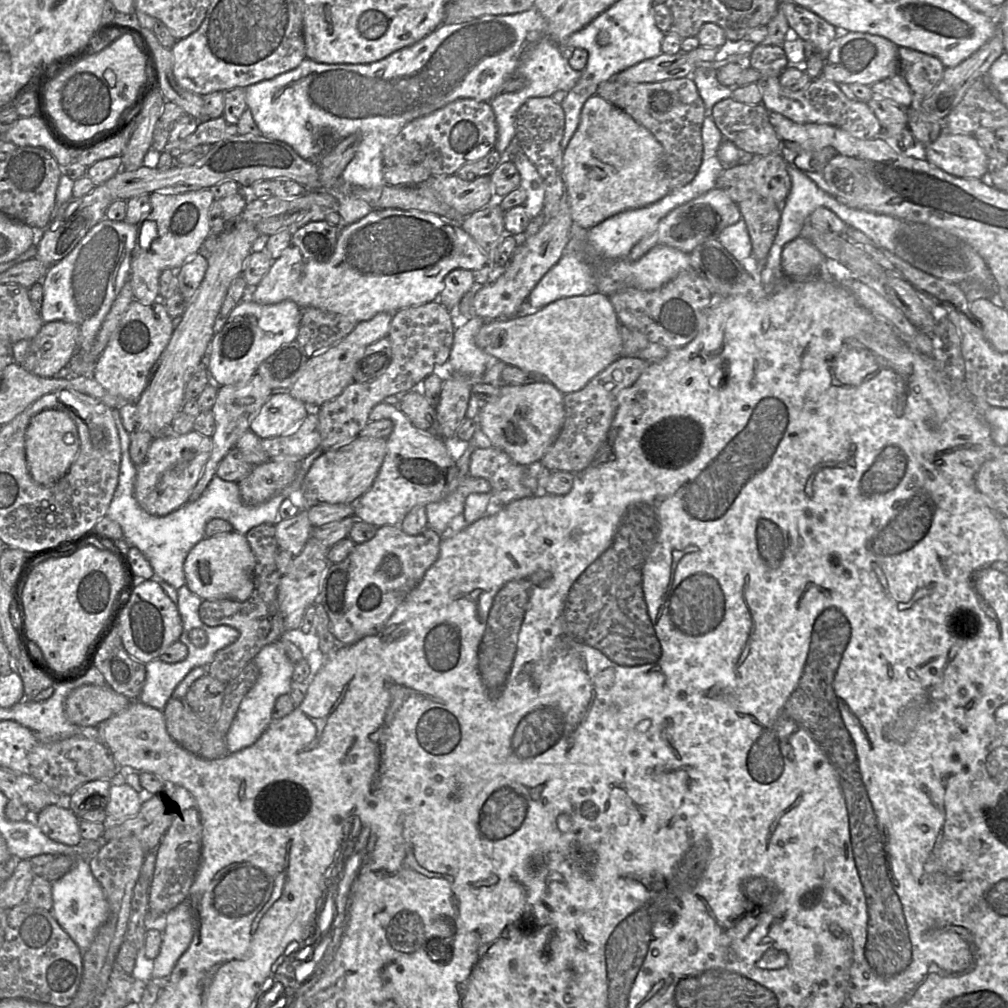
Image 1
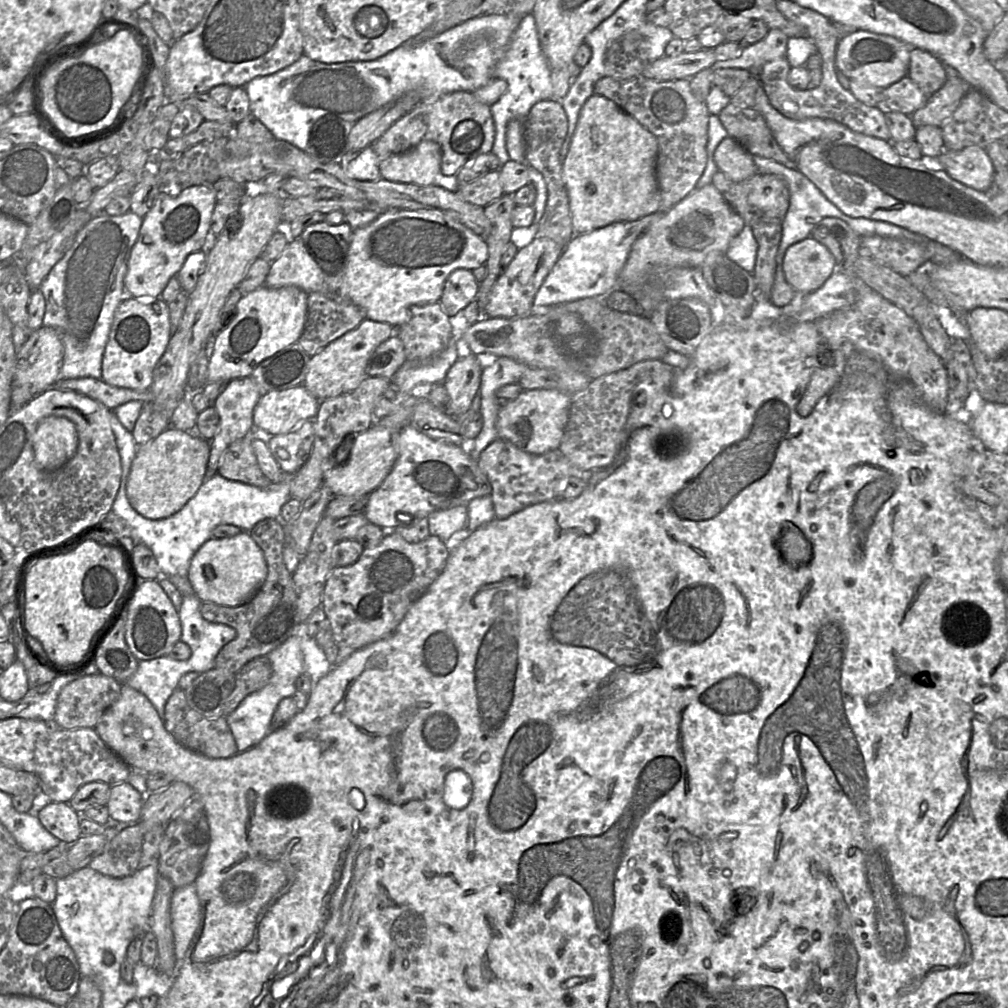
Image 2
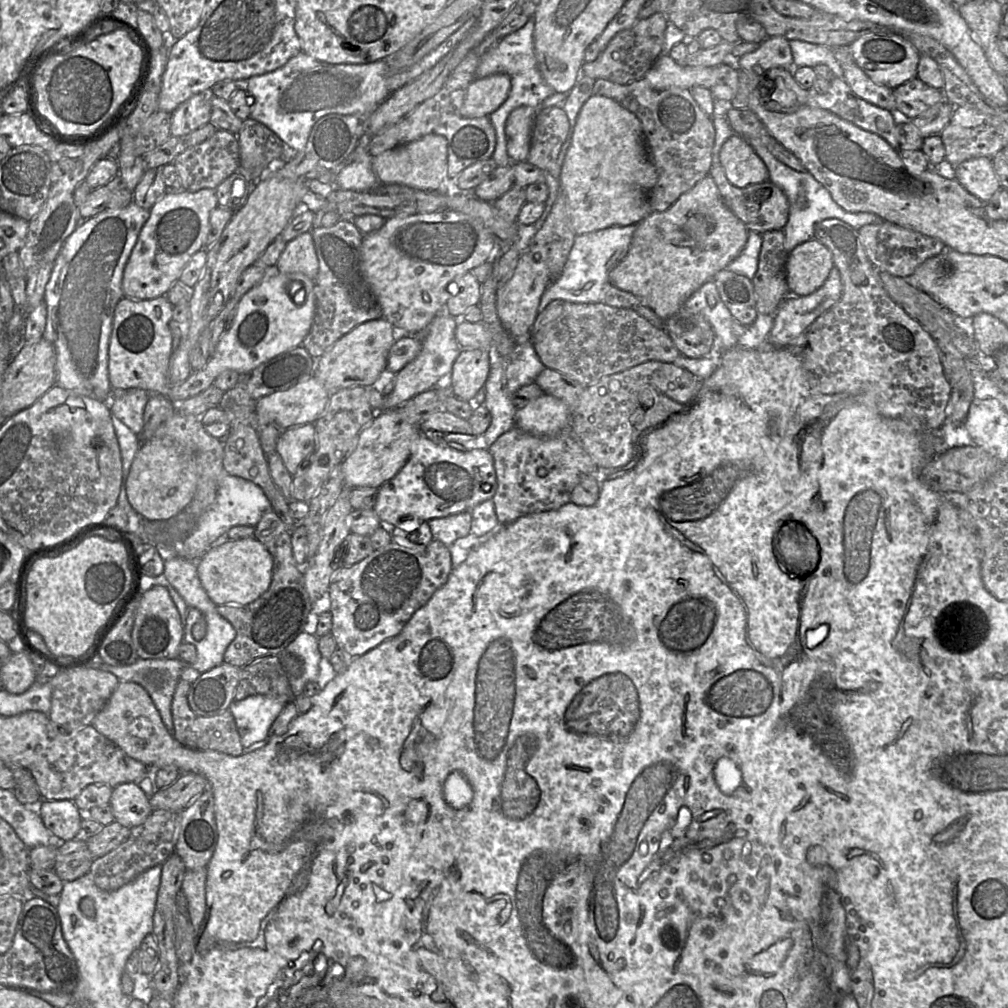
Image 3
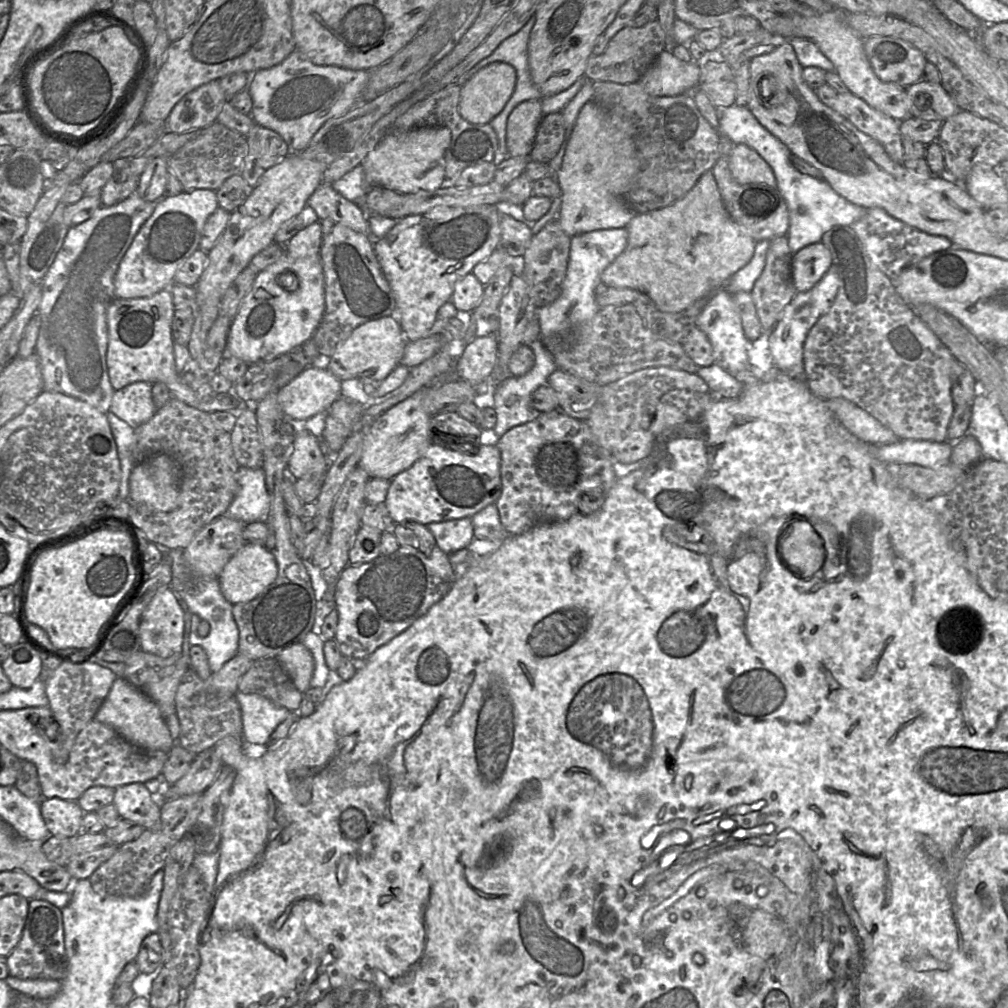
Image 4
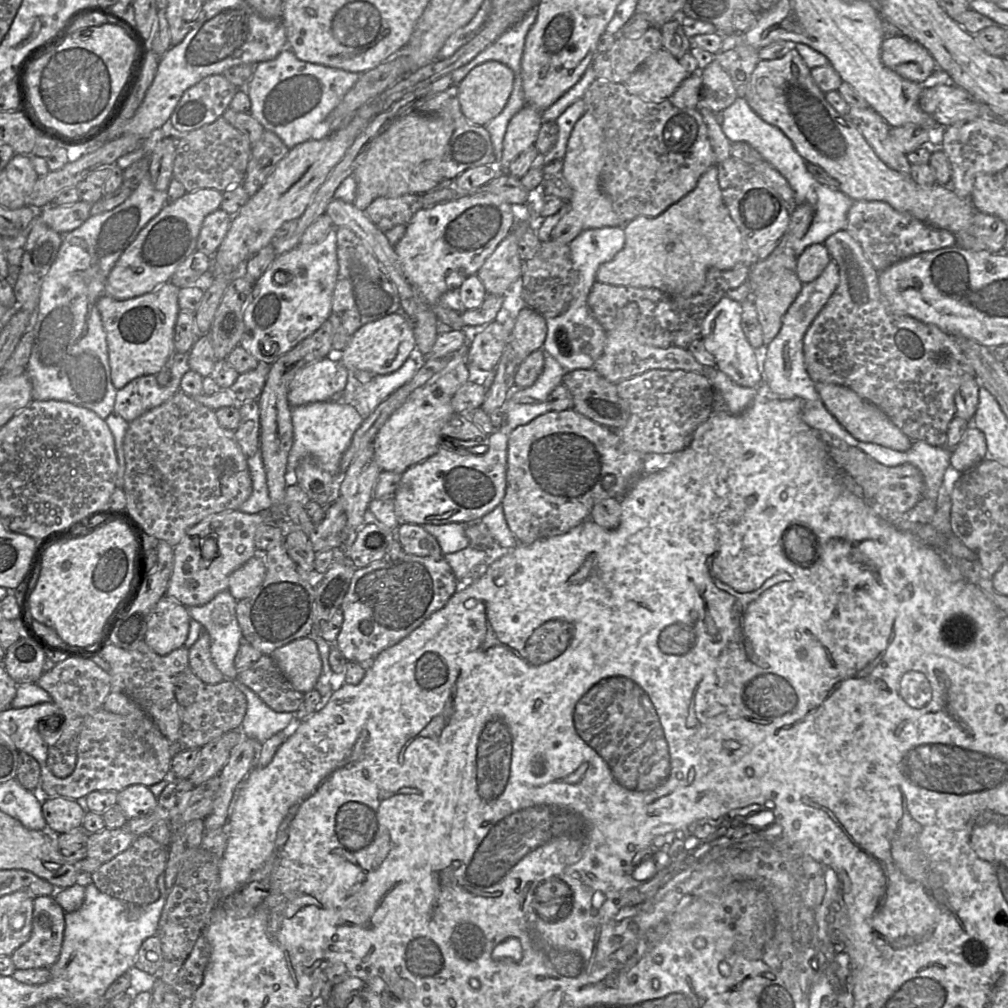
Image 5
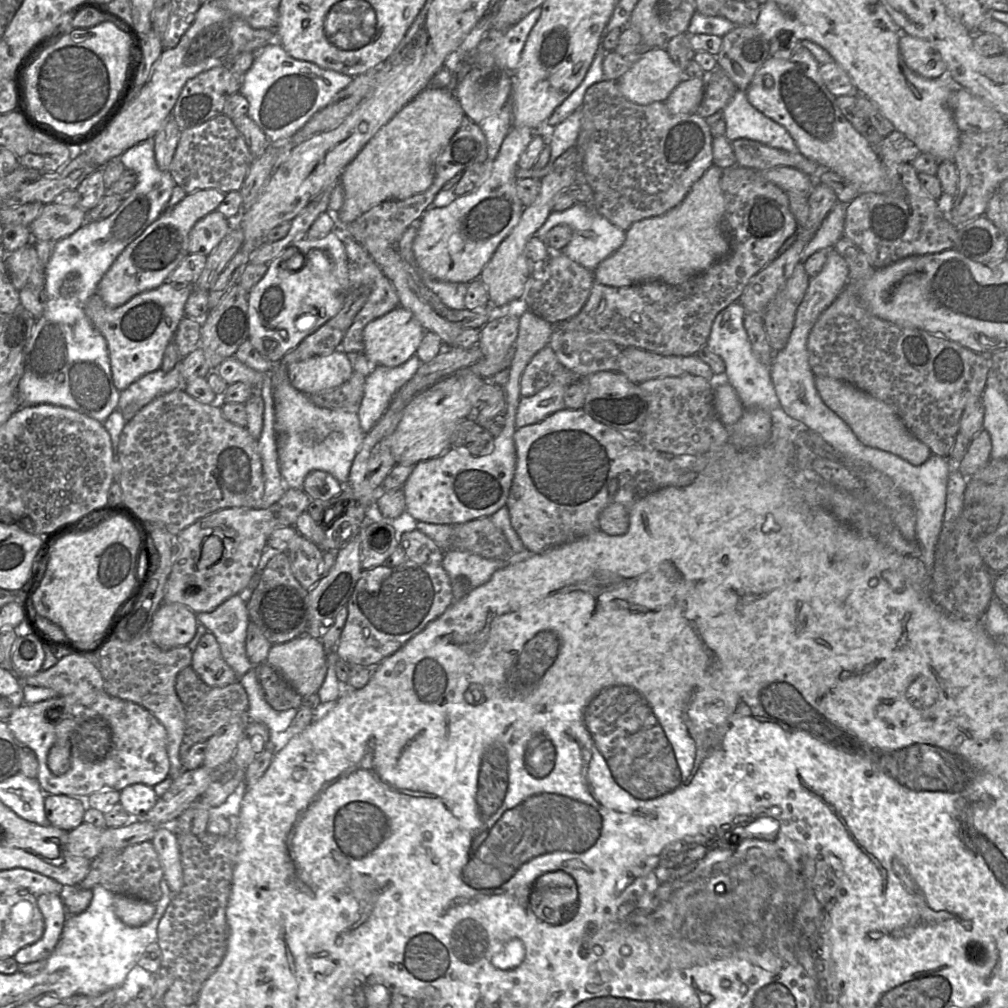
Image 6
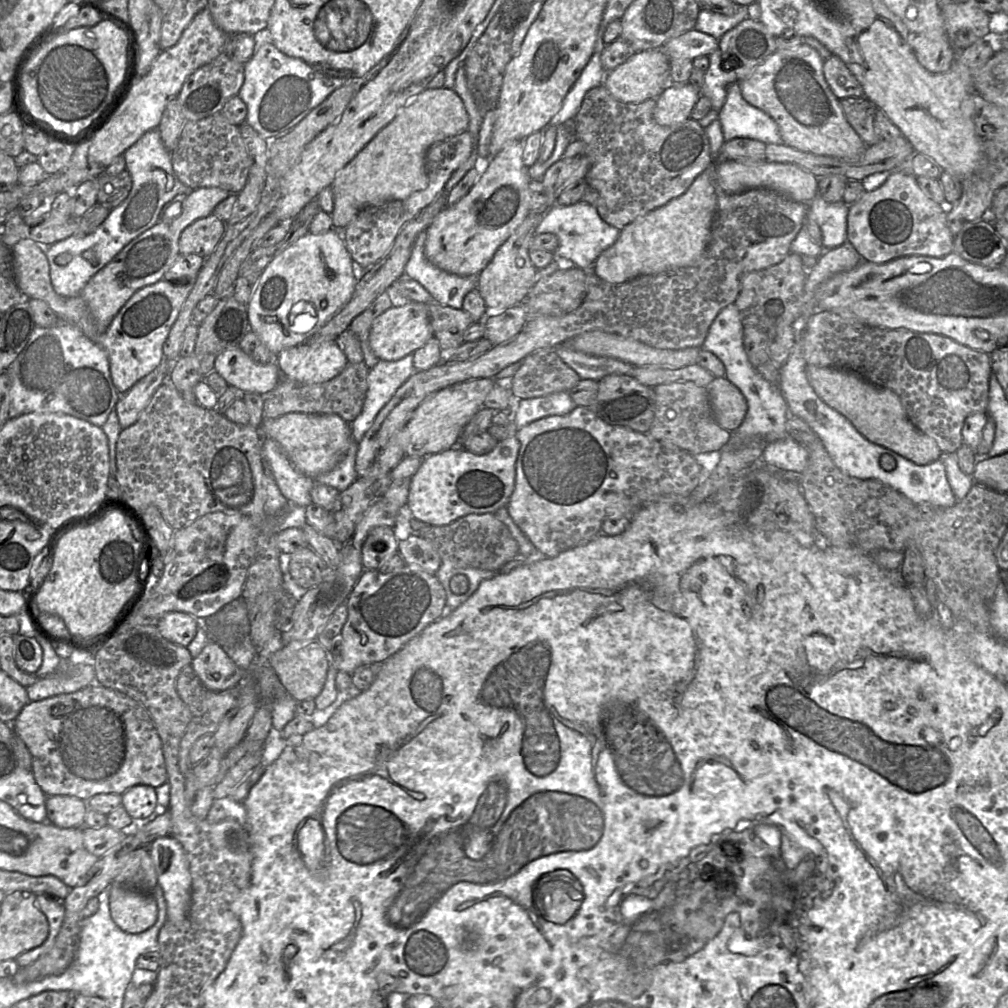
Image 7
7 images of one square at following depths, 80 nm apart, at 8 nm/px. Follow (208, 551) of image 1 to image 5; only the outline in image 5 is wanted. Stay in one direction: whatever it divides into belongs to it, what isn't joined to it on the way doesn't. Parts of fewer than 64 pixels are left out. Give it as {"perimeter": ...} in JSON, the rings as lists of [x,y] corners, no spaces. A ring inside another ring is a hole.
{"perimeter":[[[254,555],[230,575],[228,591],[237,601],[244,599],[263,582],[265,575],[263,555]]]}

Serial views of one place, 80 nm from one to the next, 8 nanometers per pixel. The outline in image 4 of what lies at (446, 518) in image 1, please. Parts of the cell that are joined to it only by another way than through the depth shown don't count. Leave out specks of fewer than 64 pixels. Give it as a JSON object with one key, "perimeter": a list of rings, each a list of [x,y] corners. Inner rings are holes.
{"perimeter":[[[470,517],[433,522],[426,526],[435,537],[437,546],[447,554],[467,548],[475,538]]]}

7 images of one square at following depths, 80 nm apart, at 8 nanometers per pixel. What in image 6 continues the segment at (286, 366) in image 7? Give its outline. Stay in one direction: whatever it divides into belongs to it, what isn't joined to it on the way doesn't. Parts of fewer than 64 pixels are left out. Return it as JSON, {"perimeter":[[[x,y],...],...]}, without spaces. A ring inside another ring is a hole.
{"perimeter":[[[337,349],[328,355],[292,363],[287,372],[295,389],[311,394],[340,386],[351,377],[353,370],[347,354]]]}

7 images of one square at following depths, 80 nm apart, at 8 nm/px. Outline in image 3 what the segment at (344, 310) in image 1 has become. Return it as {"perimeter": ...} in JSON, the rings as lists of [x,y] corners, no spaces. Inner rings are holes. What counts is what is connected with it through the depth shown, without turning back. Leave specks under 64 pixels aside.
{"perimeter":[[[453,210],[386,219],[380,229],[363,236],[361,245],[365,277],[381,304],[382,318],[395,327],[398,339],[422,334],[445,308],[450,297],[447,285],[456,277],[490,260],[493,253],[494,241],[481,220]],[[310,231],[286,243],[276,268],[280,273],[302,273],[312,280],[316,279],[319,264]]]}

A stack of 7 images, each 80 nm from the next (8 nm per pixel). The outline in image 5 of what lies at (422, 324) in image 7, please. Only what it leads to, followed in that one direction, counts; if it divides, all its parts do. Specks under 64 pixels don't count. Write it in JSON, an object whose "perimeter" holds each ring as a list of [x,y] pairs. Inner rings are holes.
{"perimeter":[[[396,312],[363,325],[355,332],[349,345],[335,357],[348,371],[363,370],[372,375],[386,375],[398,370],[414,354],[413,325],[403,313]]]}

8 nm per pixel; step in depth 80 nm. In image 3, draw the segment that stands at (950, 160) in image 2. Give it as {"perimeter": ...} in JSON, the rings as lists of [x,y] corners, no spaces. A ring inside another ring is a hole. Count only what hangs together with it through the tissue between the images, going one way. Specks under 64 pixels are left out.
{"perimeter":[[[978,157],[966,160],[955,167],[957,181],[971,194],[988,202],[1001,188],[992,159]]]}

